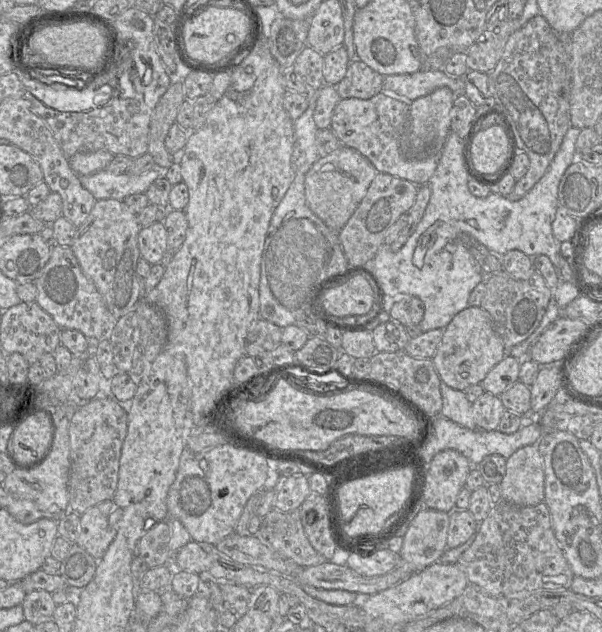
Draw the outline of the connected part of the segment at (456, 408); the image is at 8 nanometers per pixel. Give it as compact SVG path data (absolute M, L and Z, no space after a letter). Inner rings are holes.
M441 380L442 396L441 415L470 430L476 430L473 418L472 403L467 399L464 391L455 390Z

